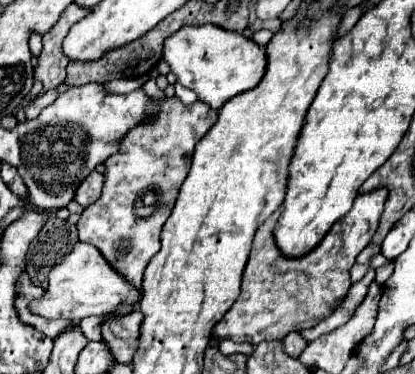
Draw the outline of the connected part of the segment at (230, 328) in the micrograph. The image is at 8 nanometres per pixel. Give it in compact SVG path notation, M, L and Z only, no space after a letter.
M376 189L372 193L366 195L358 195L354 201L354 207L348 211L348 215L344 215L338 221L338 227L332 227L332 231L328 231L328 235L322 239L322 243L310 251L308 255L300 257L300 259L284 259L274 243L272 237L272 229L276 225L276 219L280 217L280 209L270 215L256 231L254 241L252 241L252 251L248 257L243 281L241 281L240 297L234 301L234 305L230 307L230 311L224 315L224 319L214 327L214 341L222 341L222 339L232 339L236 343L250 343L250 345L258 345L262 341L274 341L274 339L282 339L292 331L302 331L302 329L310 329L316 323L320 323L322 319L326 319L330 315L330 307L340 301L348 289L350 289L350 267L354 265L358 253L370 243L376 227L378 227L378 219L384 211L384 201L388 197L386 189Z

